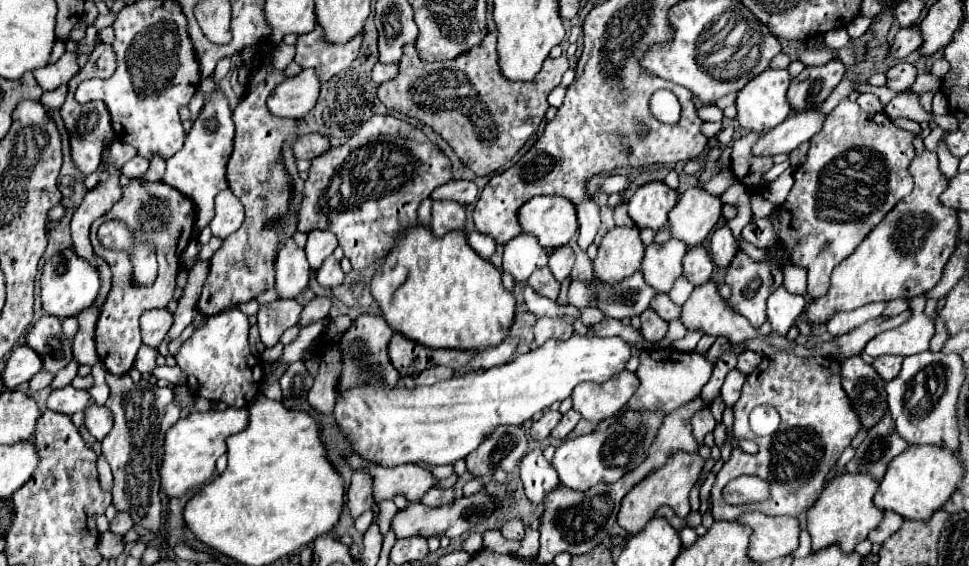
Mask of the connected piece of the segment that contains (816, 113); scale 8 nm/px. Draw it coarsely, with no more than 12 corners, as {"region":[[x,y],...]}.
{"region":[[819,109],[797,111],[767,131],[755,155],[789,153],[825,123]]}

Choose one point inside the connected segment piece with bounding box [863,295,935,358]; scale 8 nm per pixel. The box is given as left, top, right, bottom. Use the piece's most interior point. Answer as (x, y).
(913, 336)

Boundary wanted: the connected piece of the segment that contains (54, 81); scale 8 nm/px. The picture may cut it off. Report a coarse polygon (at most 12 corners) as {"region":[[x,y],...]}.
{"region":[[75,53],[33,71],[43,91],[79,73]]}

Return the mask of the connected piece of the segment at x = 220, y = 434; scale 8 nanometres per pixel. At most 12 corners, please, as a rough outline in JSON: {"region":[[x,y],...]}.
{"region":[[247,407],[189,413],[165,437],[161,489],[207,483]]}

